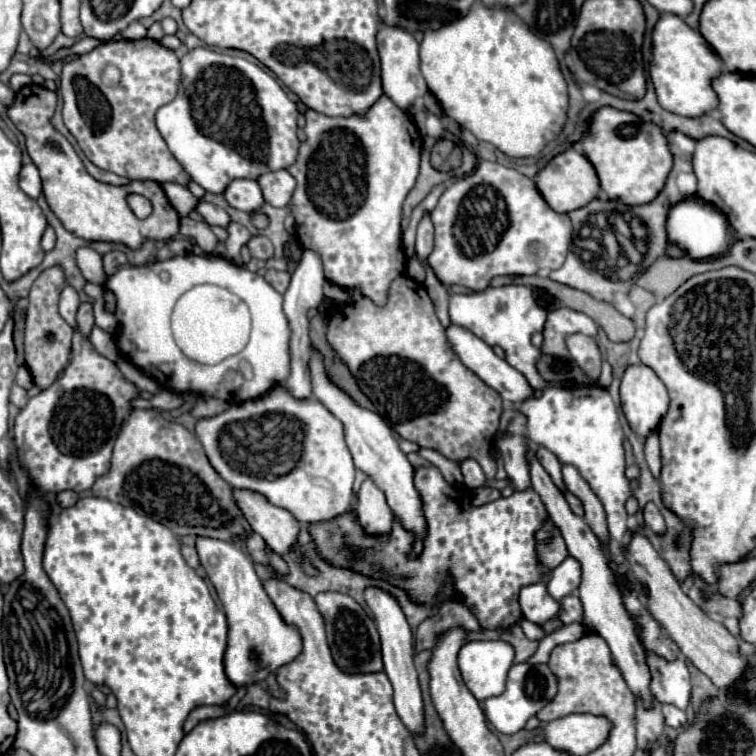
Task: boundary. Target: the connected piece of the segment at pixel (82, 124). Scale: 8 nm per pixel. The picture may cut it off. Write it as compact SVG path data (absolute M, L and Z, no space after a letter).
M151 38L105 42L81 54L77 60L63 64L63 122L83 154L97 168L129 180L177 182L185 186L187 174L155 126L157 108L171 102L177 94L179 74L179 58L175 52Z

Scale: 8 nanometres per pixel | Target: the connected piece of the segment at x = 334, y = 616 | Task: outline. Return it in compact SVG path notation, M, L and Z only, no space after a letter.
M321 592L315 596L315 602L327 626L327 642L335 664L347 674L381 672L383 670L381 640L379 640L375 622L367 616L361 604L355 602L351 596L339 594L339 592Z

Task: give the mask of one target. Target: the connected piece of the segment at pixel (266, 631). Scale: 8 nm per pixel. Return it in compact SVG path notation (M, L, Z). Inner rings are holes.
M197 536L195 548L199 562L207 572L207 578L219 594L229 622L229 640L225 652L227 678L235 686L249 686L253 682L265 680L271 672L277 670L277 666L291 662L301 652L301 636L297 634L297 628L283 622L267 592L263 590L253 562L237 544Z

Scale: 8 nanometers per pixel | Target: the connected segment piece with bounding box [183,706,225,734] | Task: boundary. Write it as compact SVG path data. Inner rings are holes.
M199 706L187 716L187 720L183 724L183 734L189 734L197 726L197 722L207 720L207 718L217 718L223 714L225 714L225 706Z

